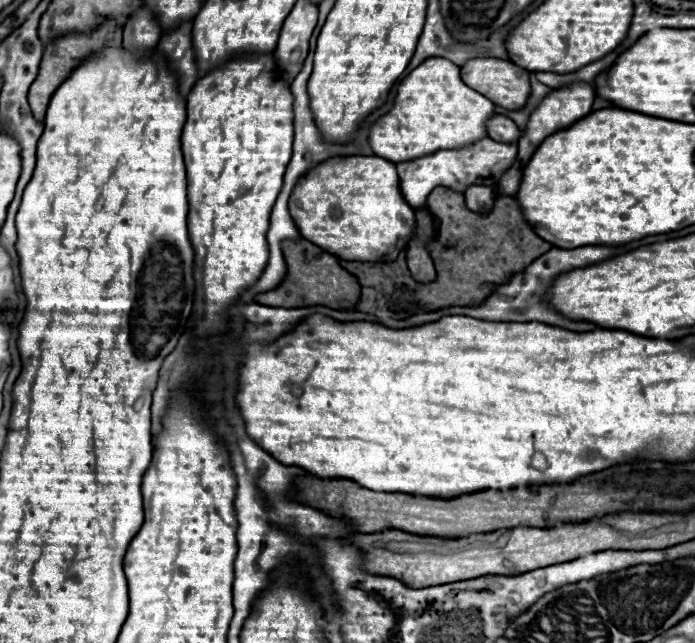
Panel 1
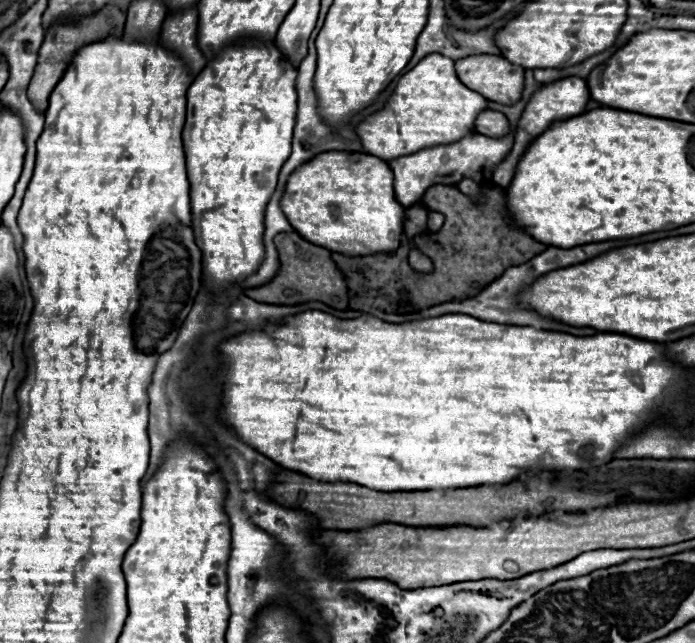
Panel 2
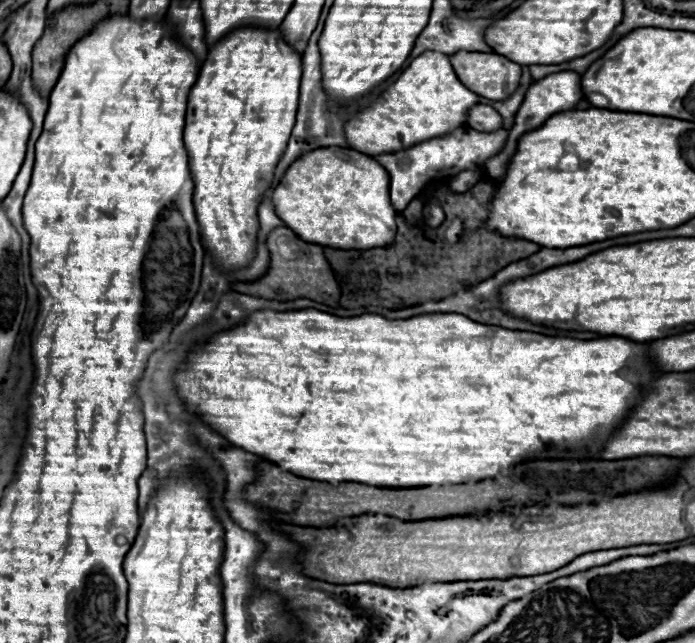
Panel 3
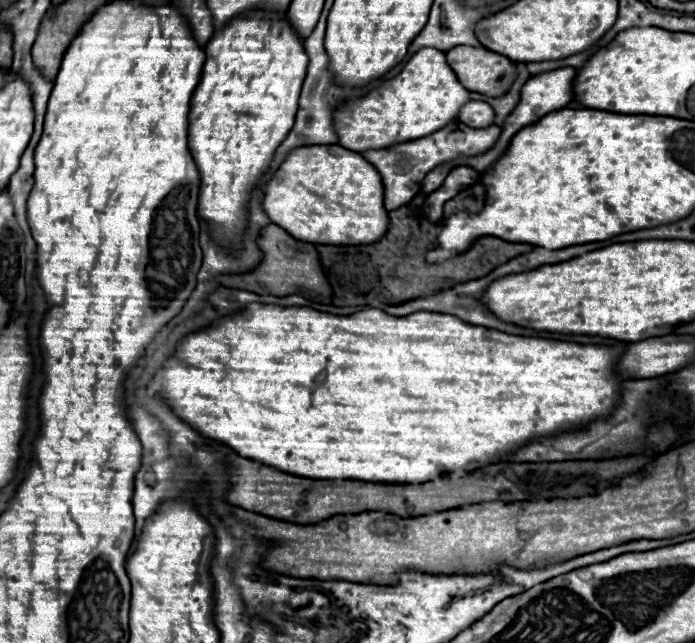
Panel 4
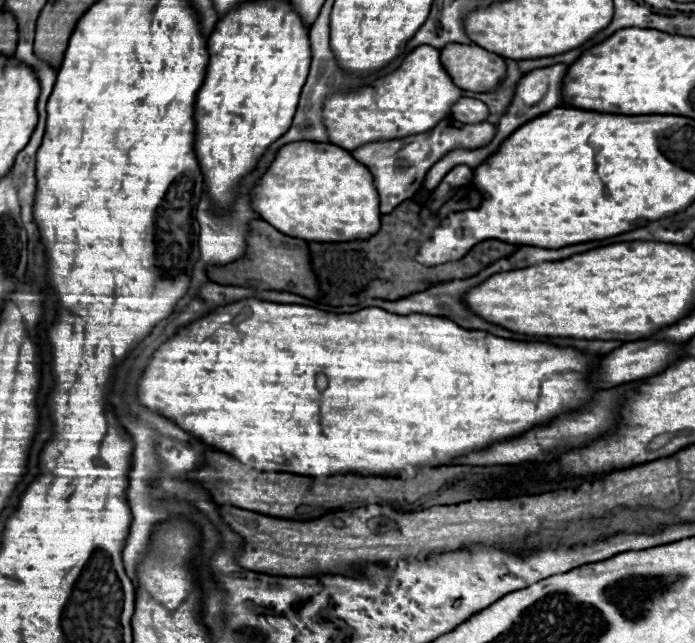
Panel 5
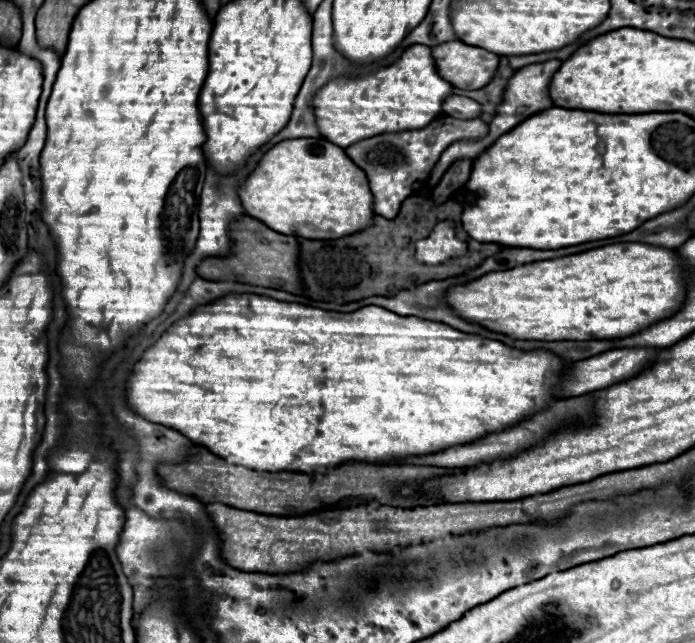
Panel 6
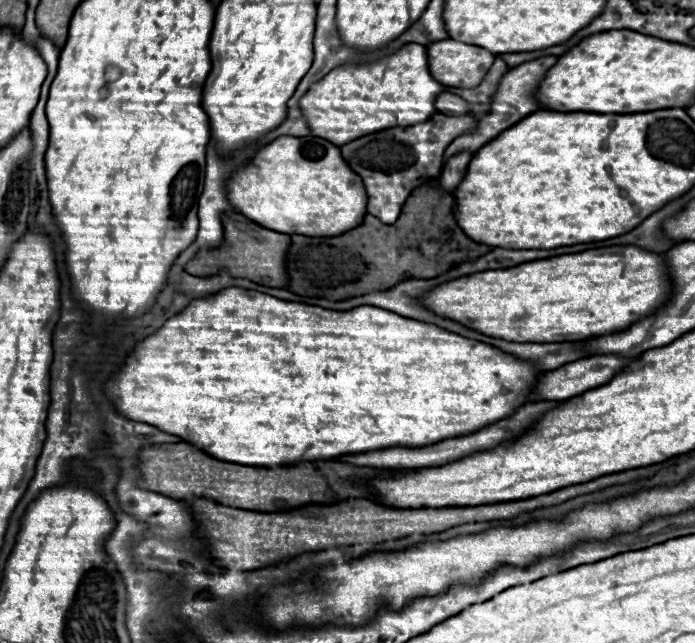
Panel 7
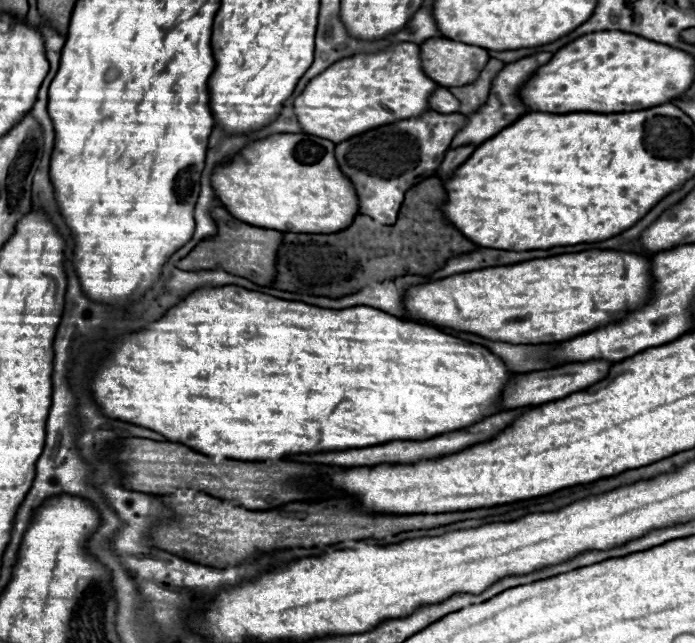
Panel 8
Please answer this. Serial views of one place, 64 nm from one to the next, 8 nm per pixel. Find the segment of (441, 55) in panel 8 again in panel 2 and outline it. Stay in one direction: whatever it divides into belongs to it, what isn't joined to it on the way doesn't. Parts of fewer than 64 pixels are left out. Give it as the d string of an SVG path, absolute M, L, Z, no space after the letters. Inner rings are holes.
M478 54L456 62L460 80L484 98L512 106L522 98L524 68L508 62L502 56Z

